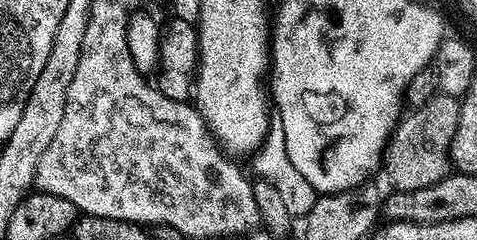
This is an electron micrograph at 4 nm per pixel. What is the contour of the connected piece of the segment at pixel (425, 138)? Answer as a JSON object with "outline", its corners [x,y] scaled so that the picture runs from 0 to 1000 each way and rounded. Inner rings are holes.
{"outline":[[[918,383],[899,429],[860,458],[828,525],[799,642],[799,688],[830,800],[906,775],[948,708],[945,583],[962,508],[962,429],[960,404]]]}

